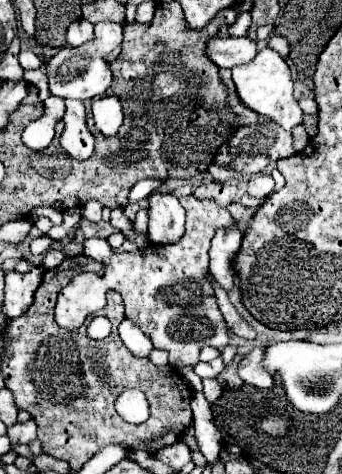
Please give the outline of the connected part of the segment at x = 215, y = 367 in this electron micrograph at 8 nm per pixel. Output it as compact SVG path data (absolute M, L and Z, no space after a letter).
M217 358L215 362L201 362L199 361L194 367L195 373L203 378L215 378L215 376L219 376L221 374L221 370L223 370L223 360L221 358Z

